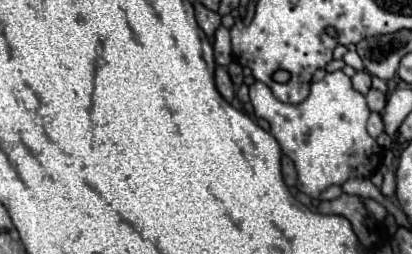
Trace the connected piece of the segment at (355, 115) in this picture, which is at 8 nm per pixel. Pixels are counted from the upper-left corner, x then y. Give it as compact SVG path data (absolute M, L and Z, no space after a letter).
M342 70L330 72L324 80L314 82L310 96L300 104L276 100L262 82L250 86L250 102L254 114L270 122L272 136L296 166L298 190L310 198L318 198L332 184L344 184L350 176L364 178L374 172L380 158L380 146L366 132L370 110L366 98L352 88L350 78Z

